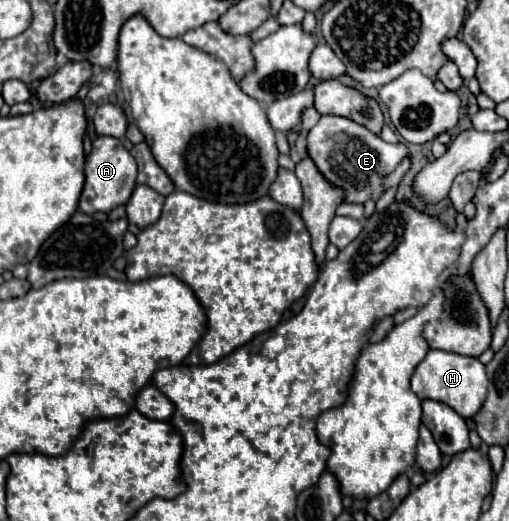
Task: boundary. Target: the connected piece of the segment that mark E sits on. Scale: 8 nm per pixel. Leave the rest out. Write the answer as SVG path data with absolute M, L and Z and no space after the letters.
M322 115L320 121L310 129L308 155L328 181L346 191L348 203L366 203L368 199L378 199L384 189L398 185L404 173L410 169L408 151L402 143L386 143L372 131L366 131L366 127L334 115Z

